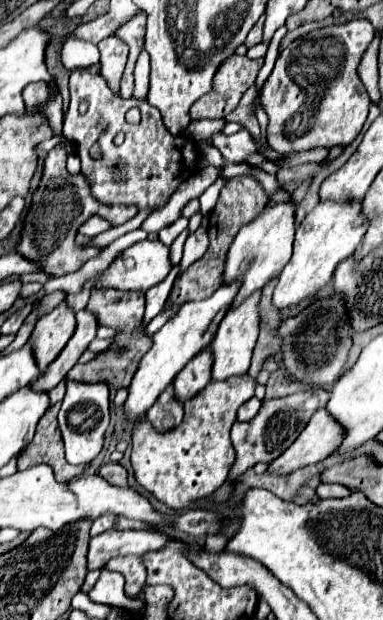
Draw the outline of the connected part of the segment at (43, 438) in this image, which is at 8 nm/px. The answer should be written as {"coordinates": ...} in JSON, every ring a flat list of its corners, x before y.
{"coordinates":[[59,403,51,405,49,411,37,425,37,433,27,449,19,455,19,469,27,469,33,465,49,465,55,471,55,479,59,483,67,483,79,477,87,465,69,465,63,455,63,439,57,427,57,411]]}

